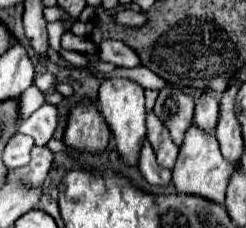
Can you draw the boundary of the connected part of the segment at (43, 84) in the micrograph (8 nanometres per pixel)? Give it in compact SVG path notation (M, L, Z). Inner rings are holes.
M49 73L36 74L33 84L45 93L56 84L56 76Z

